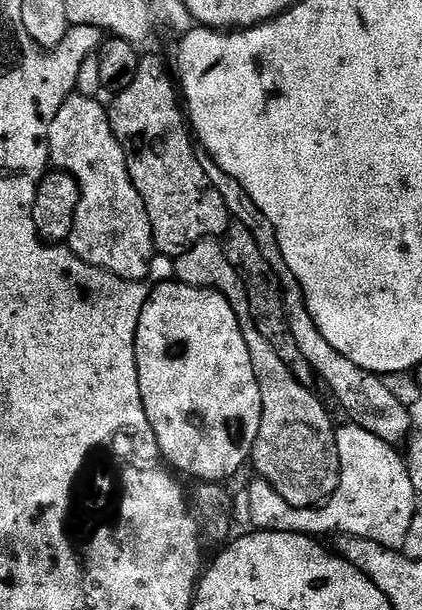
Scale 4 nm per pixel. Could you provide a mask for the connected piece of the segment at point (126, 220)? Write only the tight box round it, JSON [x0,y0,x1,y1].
[49,93,155,284]

